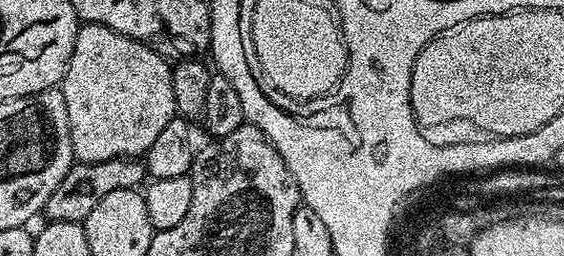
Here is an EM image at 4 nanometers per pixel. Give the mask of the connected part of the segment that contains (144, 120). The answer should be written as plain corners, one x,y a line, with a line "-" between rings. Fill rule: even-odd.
98,23
78,26
75,49
59,86
67,101
67,121
71,133
73,158
79,163
98,163
108,159
141,157
159,137
159,132
177,115
175,89
171,89
173,67
170,60
145,43
135,41
115,29

